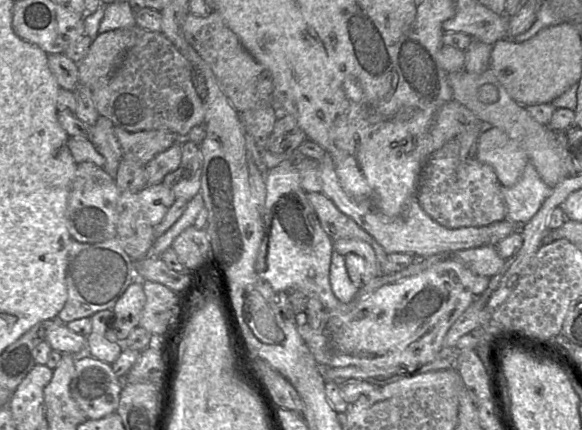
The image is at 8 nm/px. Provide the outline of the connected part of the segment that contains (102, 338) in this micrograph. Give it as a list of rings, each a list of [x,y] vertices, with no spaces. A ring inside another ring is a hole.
[[[112,309],[94,313],[91,318],[91,332],[86,336],[86,353],[107,363],[113,363],[122,351],[117,336],[108,333],[108,321],[113,319]]]

